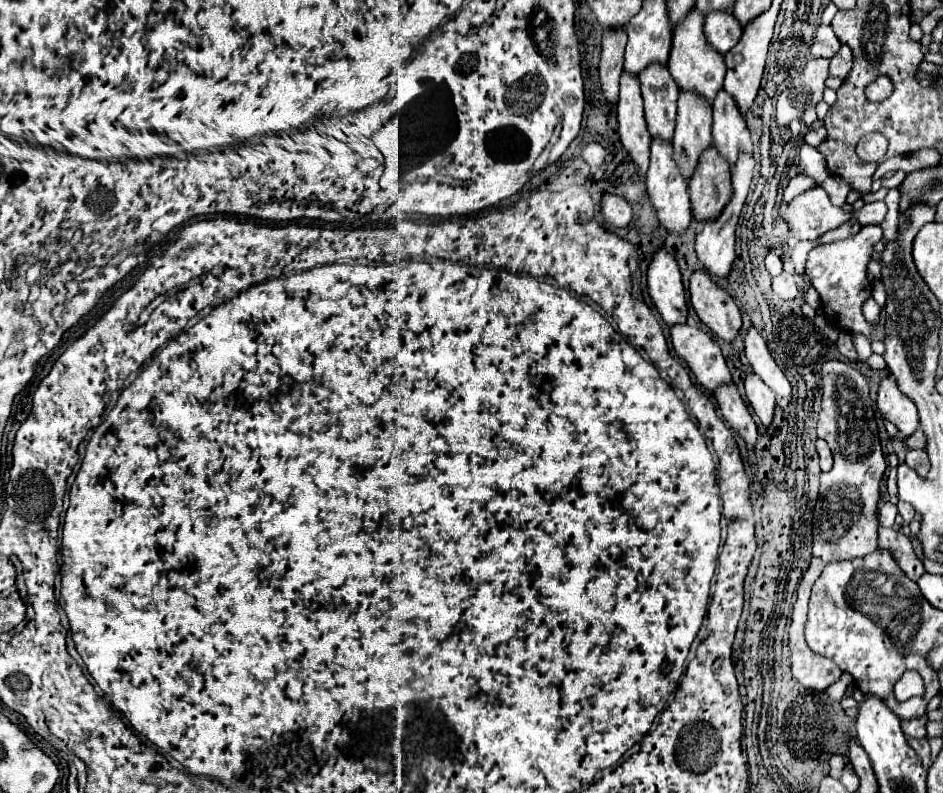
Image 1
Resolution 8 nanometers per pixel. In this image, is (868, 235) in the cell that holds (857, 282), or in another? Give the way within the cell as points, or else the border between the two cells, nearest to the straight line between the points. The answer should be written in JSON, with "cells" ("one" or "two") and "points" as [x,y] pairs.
{"cells":"one","points":[[860,240]]}

